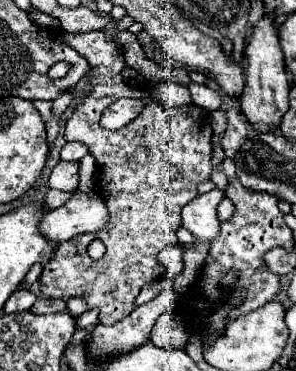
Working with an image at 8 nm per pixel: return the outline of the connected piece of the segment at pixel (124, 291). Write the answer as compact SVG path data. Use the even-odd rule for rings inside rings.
M92 30L92 32L80 32L80 34L68 34L64 32L62 38L64 44L70 44L78 54L82 54L88 64L90 64L90 94L80 100L76 106L74 114L66 122L64 138L66 140L76 140L88 146L90 156L94 156L96 166L98 166L98 176L96 176L96 192L102 194L102 200L108 208L108 224L102 228L102 232L94 234L82 234L76 236L68 242L62 242L56 246L54 256L44 264L42 276L40 276L40 290L46 298L72 298L80 296L86 300L90 308L100 308L100 322L102 324L114 324L122 318L126 318L134 310L134 300L140 292L140 288L164 274L164 266L160 270L158 262L158 252L176 246L176 230L181 227L180 210L186 206L192 198L198 196L198 182L210 180L212 176L212 128L210 128L210 114L196 104L184 104L184 106L166 106L158 100L152 100L144 106L144 110L124 128L120 130L106 130L100 126L100 116L102 112L120 98L148 98L150 88L148 86L132 86L122 78L122 70L126 68L124 56L120 52L120 46L116 40L102 32L102 30ZM92 240L102 240L106 246L106 252L100 260L90 260L86 248Z

